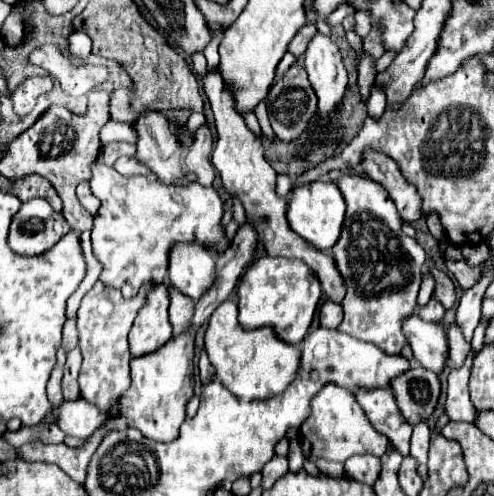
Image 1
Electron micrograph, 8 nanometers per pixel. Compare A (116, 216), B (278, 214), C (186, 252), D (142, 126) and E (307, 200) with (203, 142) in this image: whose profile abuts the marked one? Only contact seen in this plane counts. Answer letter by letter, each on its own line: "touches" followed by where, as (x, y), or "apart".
A: touches (203, 185)
B: touches (211, 160)
C: apart
D: touches (182, 161)
E: apart

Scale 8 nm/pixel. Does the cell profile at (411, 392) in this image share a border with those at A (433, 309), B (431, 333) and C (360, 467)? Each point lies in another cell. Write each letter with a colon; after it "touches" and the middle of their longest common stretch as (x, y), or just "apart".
A: apart
B: touches (426, 369)
C: apart

